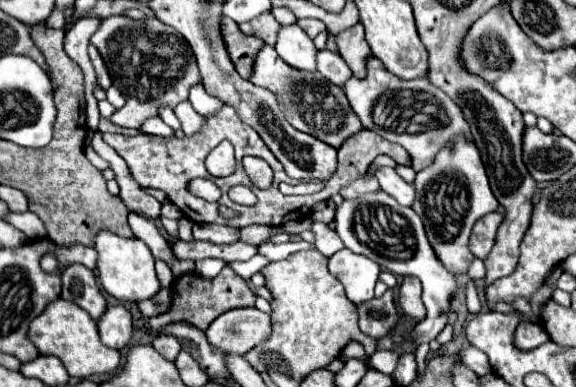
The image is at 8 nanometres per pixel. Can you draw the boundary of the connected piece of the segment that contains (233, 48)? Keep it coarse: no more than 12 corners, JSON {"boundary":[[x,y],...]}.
{"boundary":[[226,16],[220,32],[236,72],[248,78],[264,46]]}

